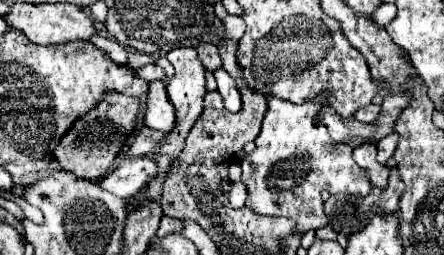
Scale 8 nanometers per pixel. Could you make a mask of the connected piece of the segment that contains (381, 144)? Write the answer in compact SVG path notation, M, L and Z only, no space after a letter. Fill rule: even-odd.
M392 133L392 135L384 137L382 141L378 141L378 143L376 143L376 149L378 149L378 157L376 157L376 161L380 161L380 163L384 163L384 165L386 165L386 163L388 163L388 159L394 155L396 143L398 143L396 133Z

